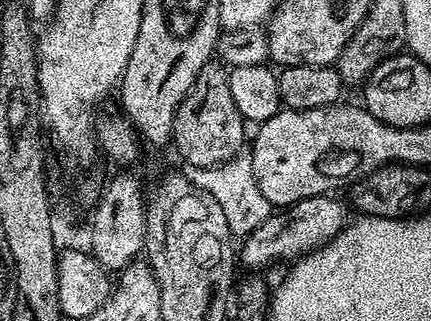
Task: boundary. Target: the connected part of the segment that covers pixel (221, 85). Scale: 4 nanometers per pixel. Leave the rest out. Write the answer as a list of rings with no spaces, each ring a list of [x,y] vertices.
[[[209,64],[199,73],[190,94],[185,96],[185,100],[181,100],[175,113],[173,146],[179,149],[180,156],[191,168],[219,167],[242,151],[239,149],[243,146],[245,119],[241,112],[237,112],[237,104],[233,104],[228,71],[222,65],[215,65]]]

